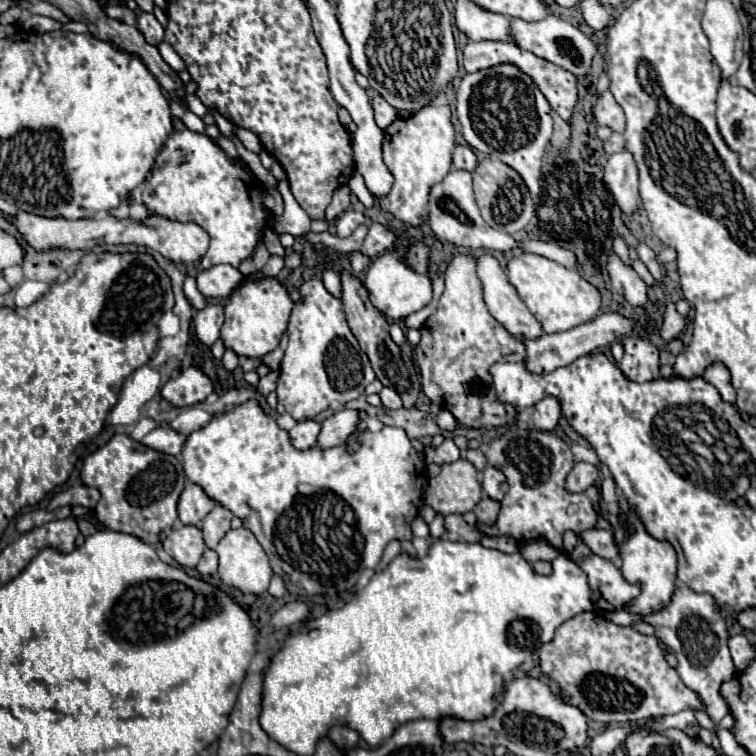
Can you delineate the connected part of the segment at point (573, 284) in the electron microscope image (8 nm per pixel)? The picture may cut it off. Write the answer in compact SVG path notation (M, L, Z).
M520 254L508 262L508 278L528 310L542 324L546 334L564 332L590 322L600 310L600 292L590 286L590 282L586 282L576 270L568 270L548 258L536 254Z

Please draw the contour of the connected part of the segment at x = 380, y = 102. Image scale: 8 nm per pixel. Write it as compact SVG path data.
M374 94L372 98L372 106L374 106L374 116L376 116L376 124L384 130L386 126L390 126L390 122L394 122L396 118L396 110L394 106L390 106L380 94Z

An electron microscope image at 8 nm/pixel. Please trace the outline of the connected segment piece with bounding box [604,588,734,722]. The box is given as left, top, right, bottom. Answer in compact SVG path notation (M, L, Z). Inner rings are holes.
M678 588L672 596L672 602L650 616L636 616L622 609L605 613L604 617L620 626L630 626L634 620L650 622L656 628L656 638L676 654L676 672L688 688L698 692L706 706L706 714L714 722L720 722L728 714L728 704L720 696L720 684L734 676L734 662L728 650L728 626L718 612L712 596L696 594L690 588Z

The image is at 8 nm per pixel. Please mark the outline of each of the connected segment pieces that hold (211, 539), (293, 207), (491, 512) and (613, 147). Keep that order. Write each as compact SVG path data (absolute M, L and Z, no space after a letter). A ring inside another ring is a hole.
M216 504L214 510L210 510L210 514L202 520L204 542L208 548L216 548L220 538L230 530L232 518L234 514L230 514L230 510L226 510L222 504Z
M276 180L276 188L284 198L284 212L282 216L274 218L274 230L278 234L288 232L292 236L300 236L310 230L310 218L308 214L298 206L294 196L290 194L290 186L286 180Z
M484 496L484 498L478 502L478 506L474 506L474 514L476 514L476 518L478 518L480 522L488 524L488 526L496 522L496 518L498 518L498 510L500 510L500 502L494 502L494 500L488 498L488 496Z
M612 134L606 142L604 142L604 152L606 154L616 154L624 150L624 138L622 134Z

